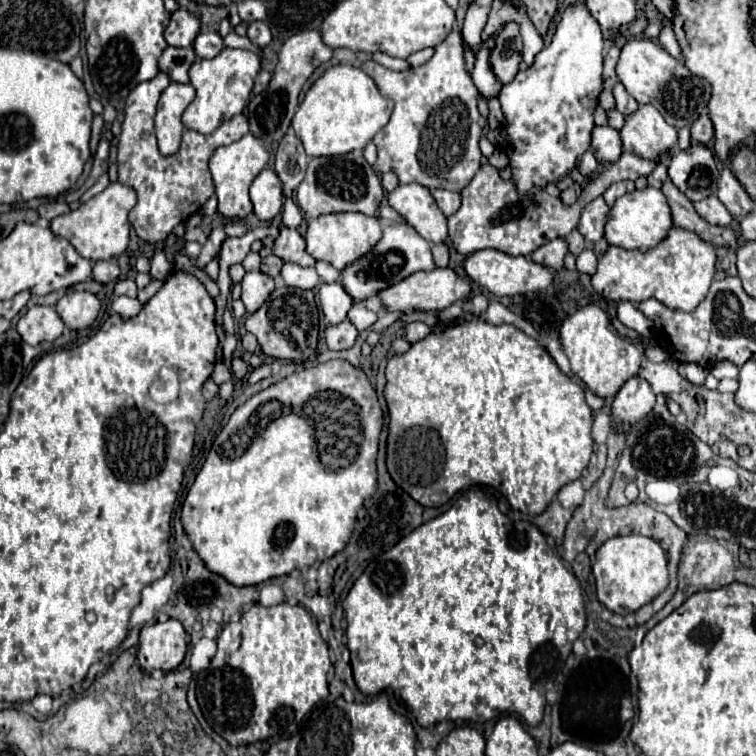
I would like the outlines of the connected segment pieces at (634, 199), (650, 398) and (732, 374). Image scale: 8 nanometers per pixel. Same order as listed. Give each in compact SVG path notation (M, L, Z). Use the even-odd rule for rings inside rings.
M648 186L644 190L628 192L614 202L614 206L608 212L608 220L604 224L604 238L612 246L620 246L628 250L632 248L648 250L660 244L666 238L670 228L672 228L672 214L670 214L666 196L662 194L662 190Z
M632 376L616 394L612 402L612 422L616 428L628 432L636 422L652 412L656 396L642 376Z
M724 360L724 362L714 364L714 366L710 368L710 372L712 372L718 380L722 380L722 378L736 378L736 376L738 376L738 366L734 366L732 362Z

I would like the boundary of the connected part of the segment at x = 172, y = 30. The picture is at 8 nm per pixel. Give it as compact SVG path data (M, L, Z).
M178 8L176 12L172 12L170 16L170 24L164 32L166 38L176 38L180 40L182 45L192 45L198 32L200 32L202 24L200 24L200 18L190 12L190 10L184 10L184 8Z

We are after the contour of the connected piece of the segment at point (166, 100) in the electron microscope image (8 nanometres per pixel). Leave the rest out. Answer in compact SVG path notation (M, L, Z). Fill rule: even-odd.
M170 82L170 86L162 92L156 110L156 136L162 156L174 156L178 152L184 132L180 116L194 96L196 92L190 84L176 82Z

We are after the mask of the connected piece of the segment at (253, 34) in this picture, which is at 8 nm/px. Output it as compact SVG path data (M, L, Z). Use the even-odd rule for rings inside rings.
M260 20L260 22L252 22L252 24L248 26L248 38L250 38L252 44L256 44L258 48L264 48L266 44L270 44L272 34L270 34L268 24L266 24L264 20Z

